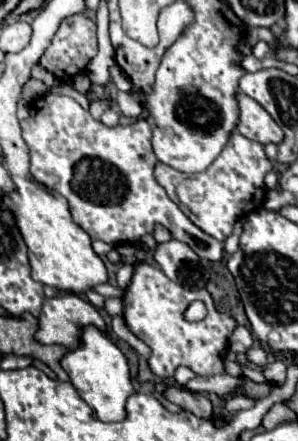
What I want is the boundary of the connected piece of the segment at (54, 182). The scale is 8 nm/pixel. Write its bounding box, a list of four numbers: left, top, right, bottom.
[20,92,224,262]

